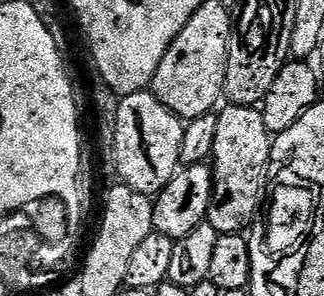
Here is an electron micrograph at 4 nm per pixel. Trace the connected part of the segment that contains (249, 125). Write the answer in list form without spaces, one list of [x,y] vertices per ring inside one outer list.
[[[227,104],[226,110],[218,113],[216,125],[216,143],[212,154],[212,172],[214,174],[214,200],[210,202],[208,223],[218,234],[242,233],[249,230],[258,219],[258,214],[268,196],[268,178],[270,176],[270,146],[272,134],[264,123],[261,108],[253,105]]]

